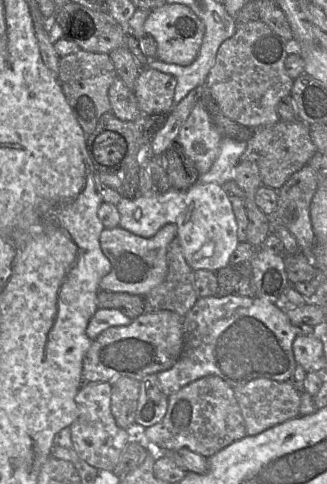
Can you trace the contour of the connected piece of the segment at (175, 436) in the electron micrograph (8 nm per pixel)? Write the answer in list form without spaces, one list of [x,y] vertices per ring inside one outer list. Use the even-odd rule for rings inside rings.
[[[217,376],[200,378],[169,396],[168,409],[164,418],[159,423],[147,427],[145,434],[160,451],[189,449],[206,458],[247,436],[245,422],[236,399],[235,390]]]

